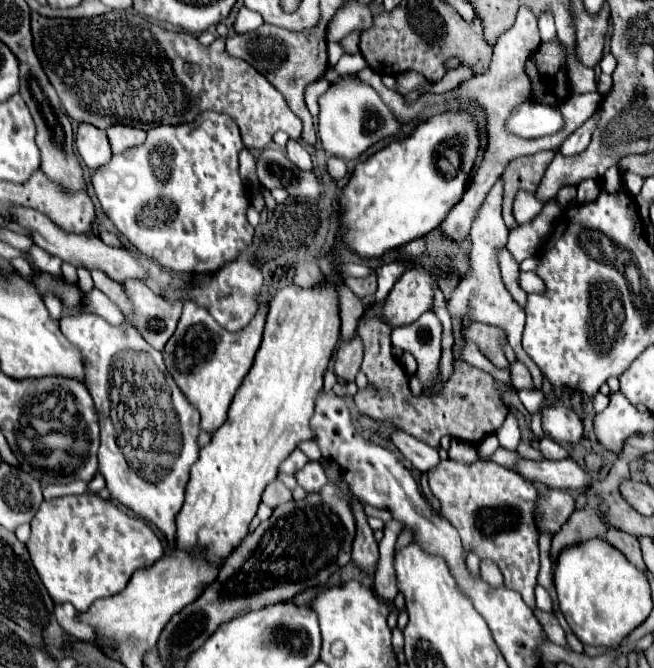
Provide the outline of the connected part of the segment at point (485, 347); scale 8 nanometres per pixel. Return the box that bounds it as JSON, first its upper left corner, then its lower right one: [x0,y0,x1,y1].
[464,324,508,368]

